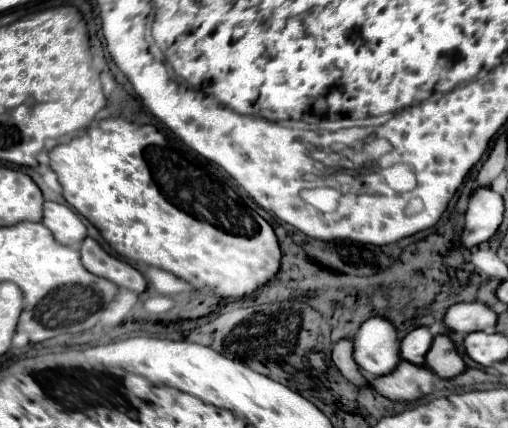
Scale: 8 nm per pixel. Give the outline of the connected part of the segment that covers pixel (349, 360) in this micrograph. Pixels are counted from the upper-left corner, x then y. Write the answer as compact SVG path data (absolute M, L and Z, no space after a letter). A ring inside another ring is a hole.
M352 338L336 342L336 346L334 346L330 358L332 358L334 366L338 368L338 372L340 372L352 386L358 386L358 388L366 388L366 386L368 386L368 380L362 376L362 372L360 372L358 366L354 364L354 358L352 358Z

